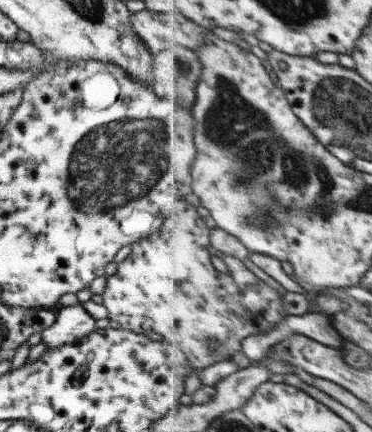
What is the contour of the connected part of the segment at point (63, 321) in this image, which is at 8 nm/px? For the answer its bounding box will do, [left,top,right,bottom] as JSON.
[41,304,95,350]

